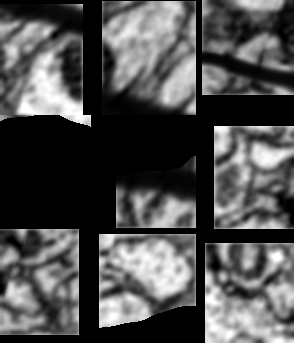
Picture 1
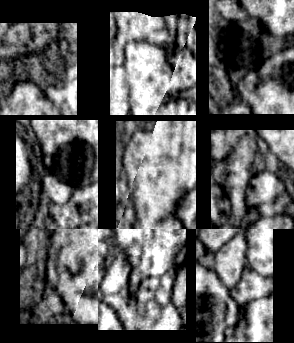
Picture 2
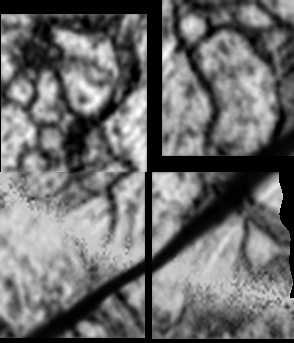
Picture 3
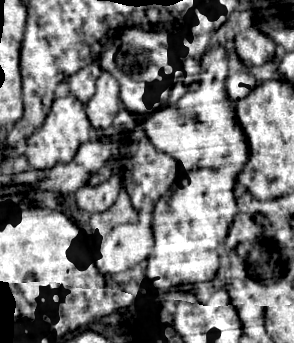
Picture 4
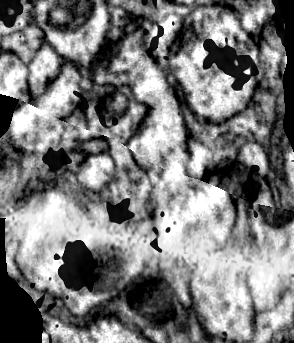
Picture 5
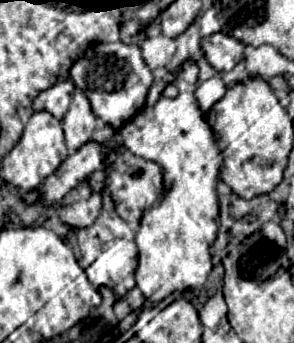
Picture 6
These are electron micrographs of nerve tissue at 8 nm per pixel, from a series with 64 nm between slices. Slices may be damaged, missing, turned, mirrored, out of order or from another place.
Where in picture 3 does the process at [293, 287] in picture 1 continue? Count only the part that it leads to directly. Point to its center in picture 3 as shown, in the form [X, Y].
[23, 89]

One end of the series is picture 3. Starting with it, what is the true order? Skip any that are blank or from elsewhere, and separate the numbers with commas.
3, 4, 6, 2, 5, 1

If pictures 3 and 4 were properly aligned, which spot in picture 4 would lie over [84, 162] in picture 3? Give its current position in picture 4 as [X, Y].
[132, 159]

